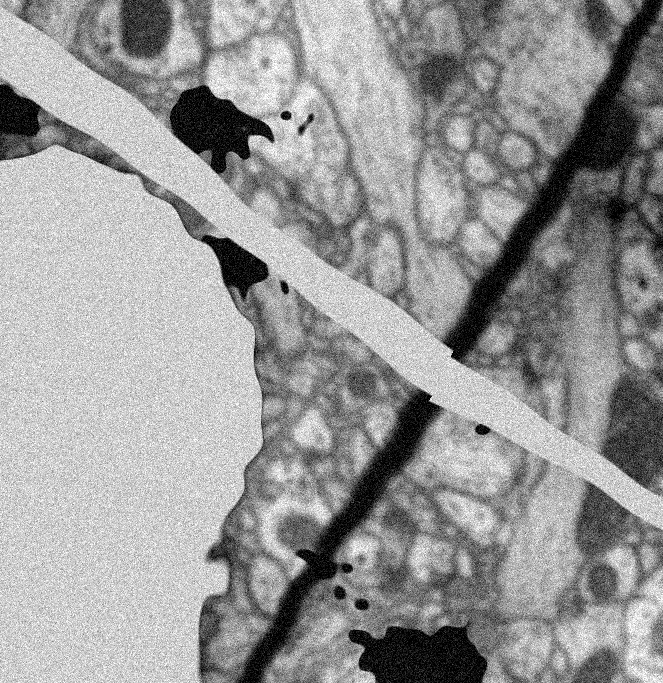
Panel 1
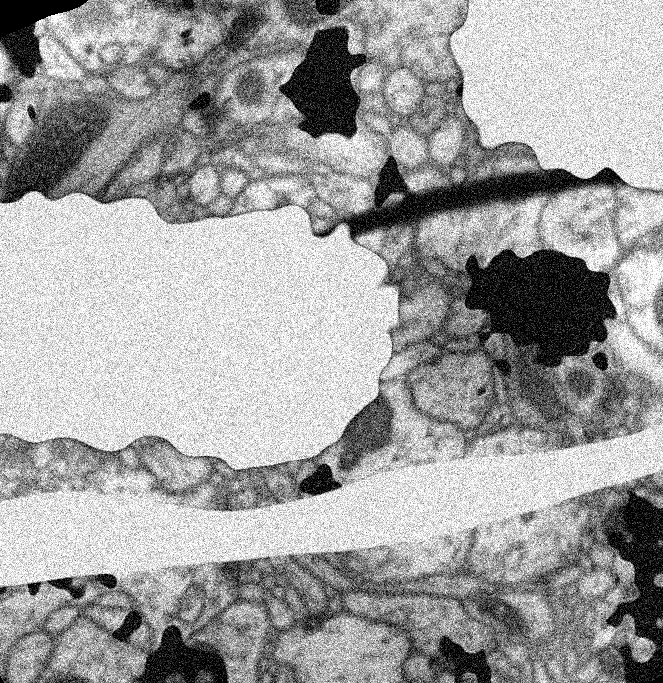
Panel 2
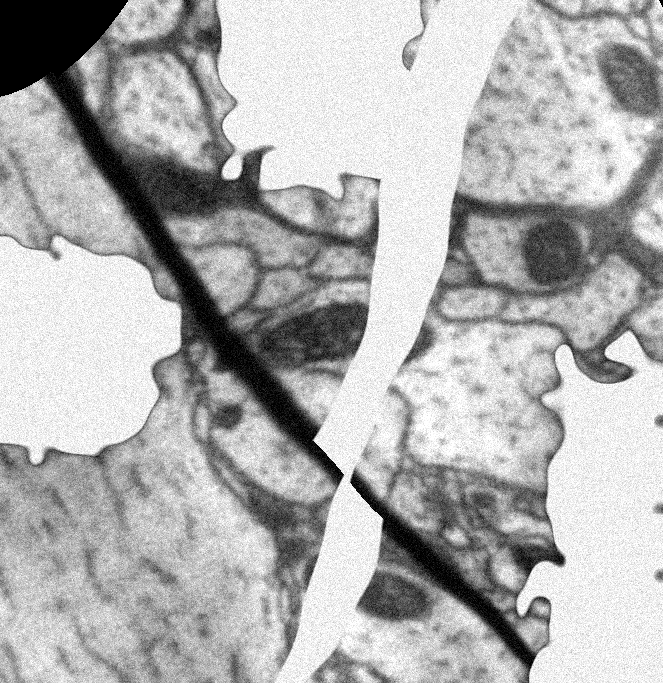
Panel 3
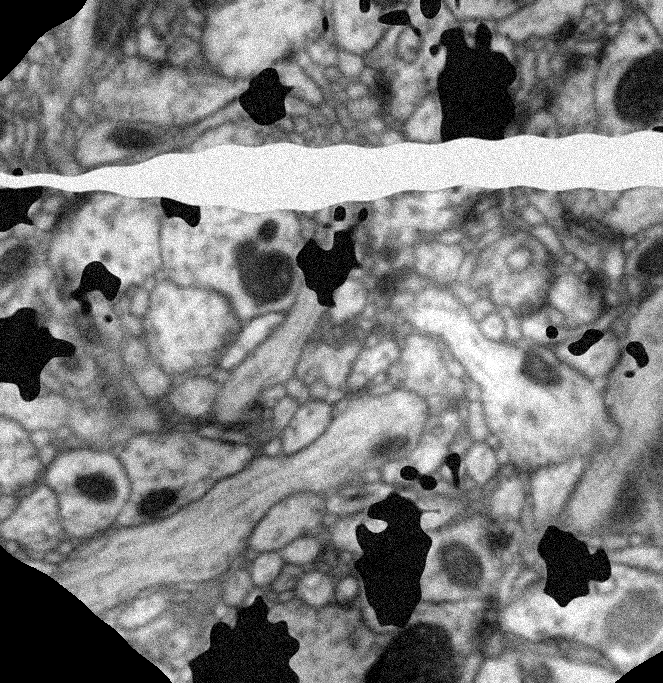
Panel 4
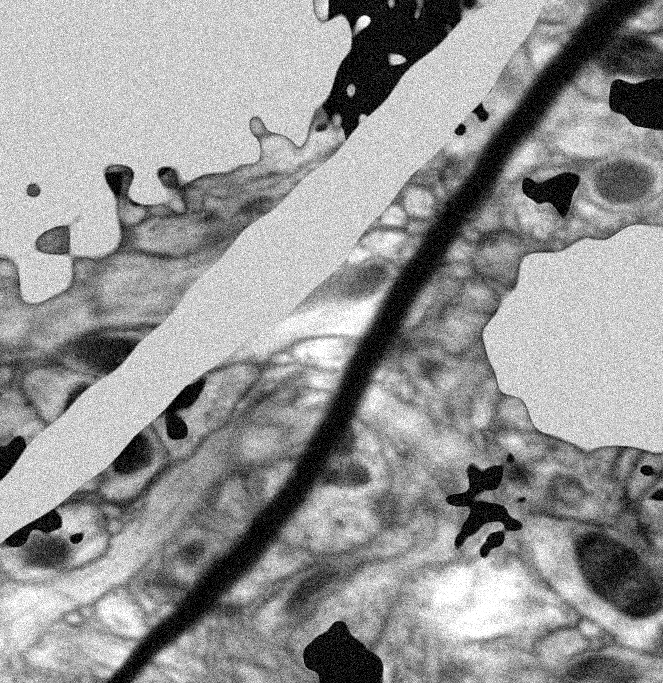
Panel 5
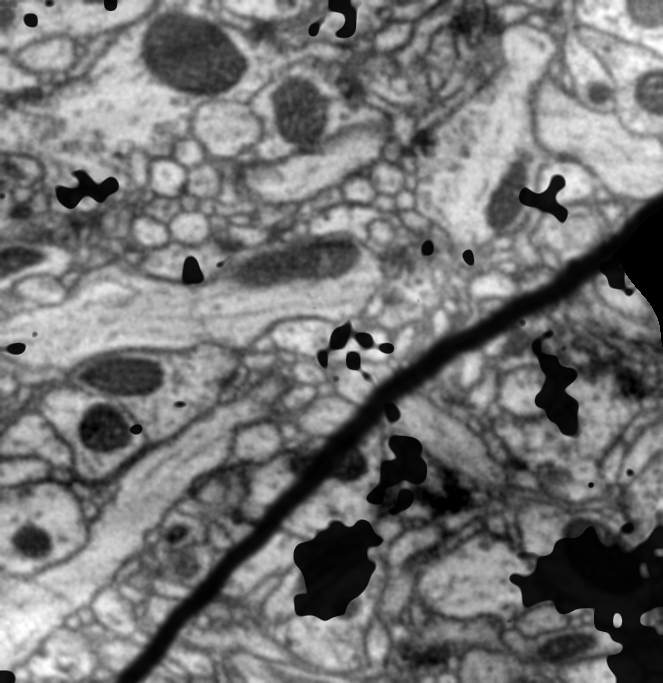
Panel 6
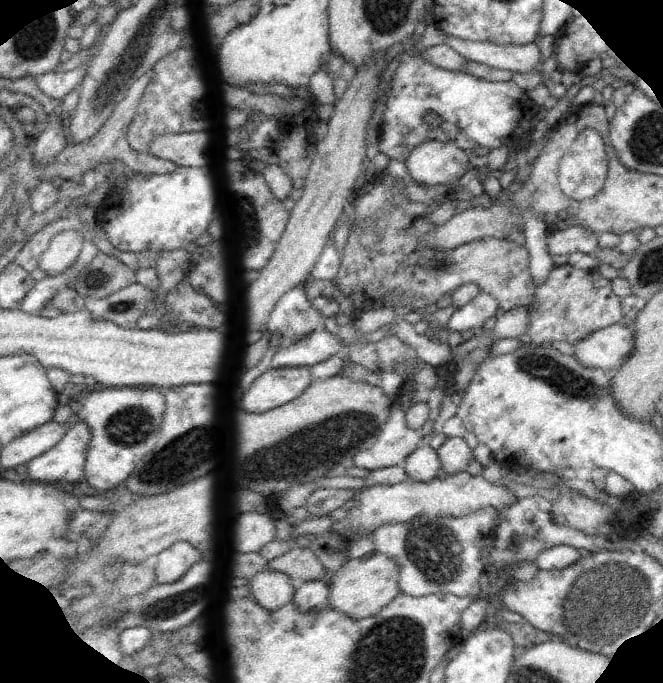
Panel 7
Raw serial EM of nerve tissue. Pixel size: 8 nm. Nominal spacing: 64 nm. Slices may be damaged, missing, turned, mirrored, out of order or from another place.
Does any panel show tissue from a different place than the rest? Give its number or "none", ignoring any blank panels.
3

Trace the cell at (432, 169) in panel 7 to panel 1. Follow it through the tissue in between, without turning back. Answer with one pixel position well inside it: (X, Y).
(270, 591)

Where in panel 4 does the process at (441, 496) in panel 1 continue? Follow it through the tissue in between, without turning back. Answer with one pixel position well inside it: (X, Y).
(595, 355)

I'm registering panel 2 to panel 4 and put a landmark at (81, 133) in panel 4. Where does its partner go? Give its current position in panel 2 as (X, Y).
(530, 628)

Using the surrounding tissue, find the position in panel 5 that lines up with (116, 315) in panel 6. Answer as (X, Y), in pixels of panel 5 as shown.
(97, 293)

